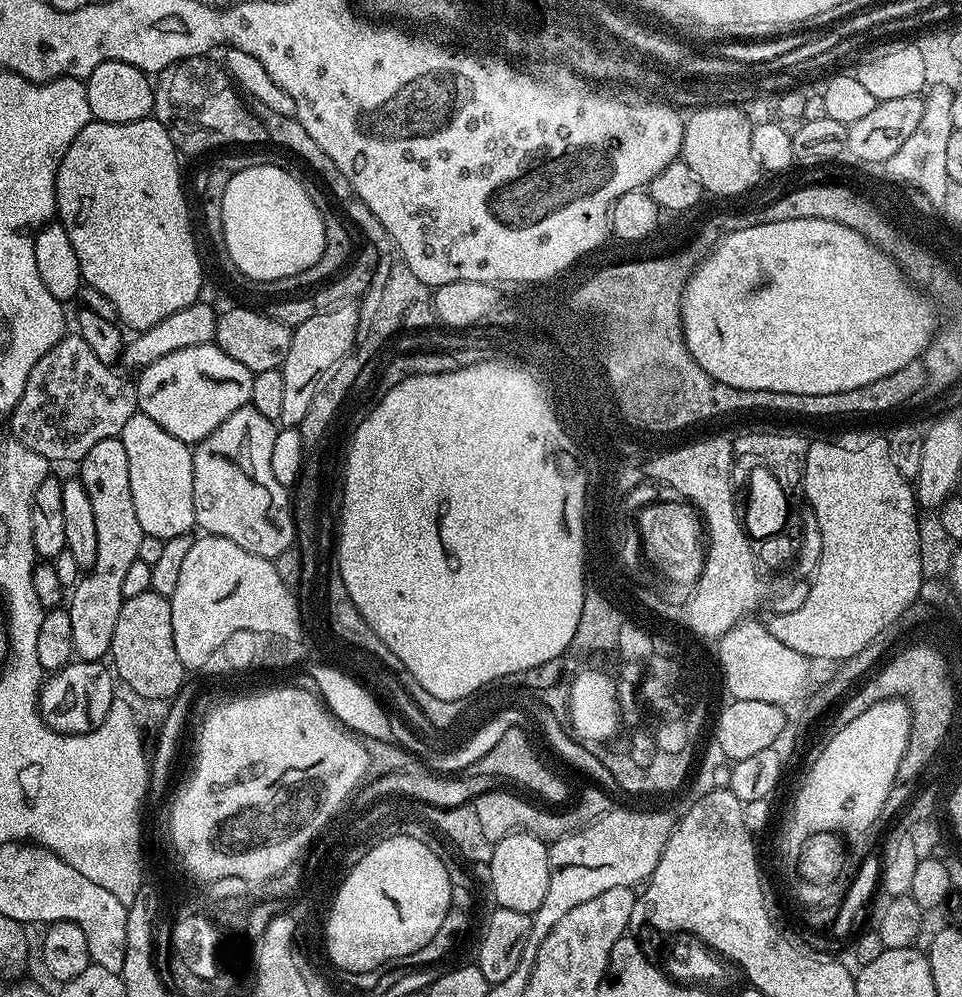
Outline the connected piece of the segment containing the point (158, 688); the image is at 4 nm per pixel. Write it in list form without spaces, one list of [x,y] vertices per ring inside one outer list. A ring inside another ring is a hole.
[[[149,590],[124,601],[118,614],[118,626],[114,626],[110,660],[116,663],[115,675],[124,679],[125,686],[134,695],[144,700],[172,700],[186,684],[186,669],[178,658],[178,650],[174,650],[169,597]]]

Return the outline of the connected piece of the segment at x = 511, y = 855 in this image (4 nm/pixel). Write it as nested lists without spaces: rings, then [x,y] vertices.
[[[512,832],[509,836],[503,836],[486,864],[488,880],[492,883],[492,896],[499,907],[531,914],[538,910],[538,906],[542,906],[542,898],[546,898],[546,886],[550,882],[548,850],[549,845],[545,841],[529,832]]]

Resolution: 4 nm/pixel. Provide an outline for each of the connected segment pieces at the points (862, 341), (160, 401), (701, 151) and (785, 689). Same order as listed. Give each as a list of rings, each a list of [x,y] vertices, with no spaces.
[[[794,218],[794,222],[766,222],[762,226],[750,226],[746,230],[727,233],[717,248],[700,262],[688,280],[681,302],[684,319],[685,346],[694,361],[706,374],[726,386],[744,391],[785,391],[786,394],[838,394],[855,390],[894,374],[920,359],[937,330],[937,319],[928,297],[904,275],[904,270],[890,255],[876,248],[861,232],[850,230],[838,222],[826,222],[822,218]]]
[[[215,342],[186,346],[186,350],[174,350],[174,354],[166,354],[166,358],[158,358],[139,369],[140,377],[134,380],[136,407],[154,418],[166,434],[174,434],[182,443],[195,446],[218,430],[234,410],[249,407],[253,375]]]
[[[716,104],[713,108],[700,108],[692,117],[684,120],[684,147],[682,159],[698,174],[698,182],[702,182],[705,193],[713,192],[716,196],[740,196],[748,192],[762,177],[760,163],[754,158],[754,149],[750,146],[750,134],[753,121],[748,120],[745,109],[740,106]]]
[[[748,623],[737,624],[718,640],[718,665],[722,673],[722,684],[728,687],[727,695],[733,700],[774,702],[781,706],[788,706],[791,700],[798,699],[800,695],[803,697],[808,675],[813,668],[808,657],[798,654],[798,650],[790,650],[790,646],[782,646],[782,642],[774,638],[771,627],[759,628],[756,624]]]

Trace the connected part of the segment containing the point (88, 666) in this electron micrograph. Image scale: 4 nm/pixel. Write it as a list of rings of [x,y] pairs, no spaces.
[[[80,660],[51,673],[41,683],[40,715],[55,732],[82,734],[102,726],[114,699],[112,693],[114,676],[109,669],[108,673],[104,666],[95,660]]]

